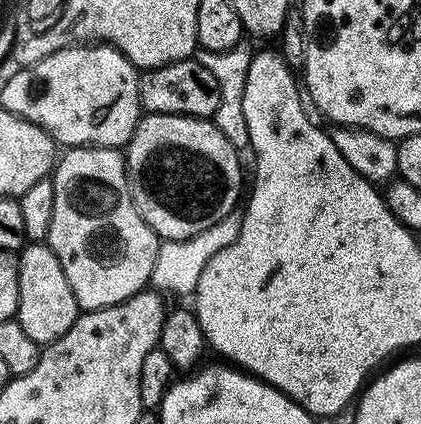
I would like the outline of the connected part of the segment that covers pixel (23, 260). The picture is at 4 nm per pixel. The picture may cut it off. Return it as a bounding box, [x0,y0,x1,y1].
[16,243,80,347]

